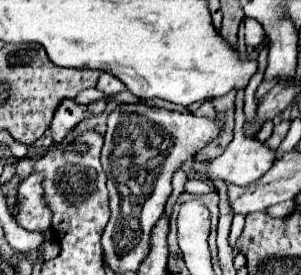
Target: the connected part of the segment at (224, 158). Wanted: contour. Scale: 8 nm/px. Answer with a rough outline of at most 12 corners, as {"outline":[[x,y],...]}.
{"outline":[[245,89],[235,97],[235,137],[193,161],[201,177],[247,185],[267,173],[275,151],[243,135]]}

